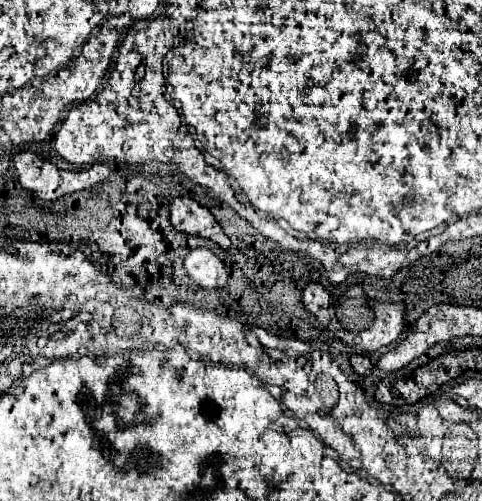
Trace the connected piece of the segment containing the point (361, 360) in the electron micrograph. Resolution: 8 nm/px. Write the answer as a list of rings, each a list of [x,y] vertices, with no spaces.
[[[352,354],[350,363],[354,371],[361,375],[369,375],[373,369],[371,361],[362,355]]]

